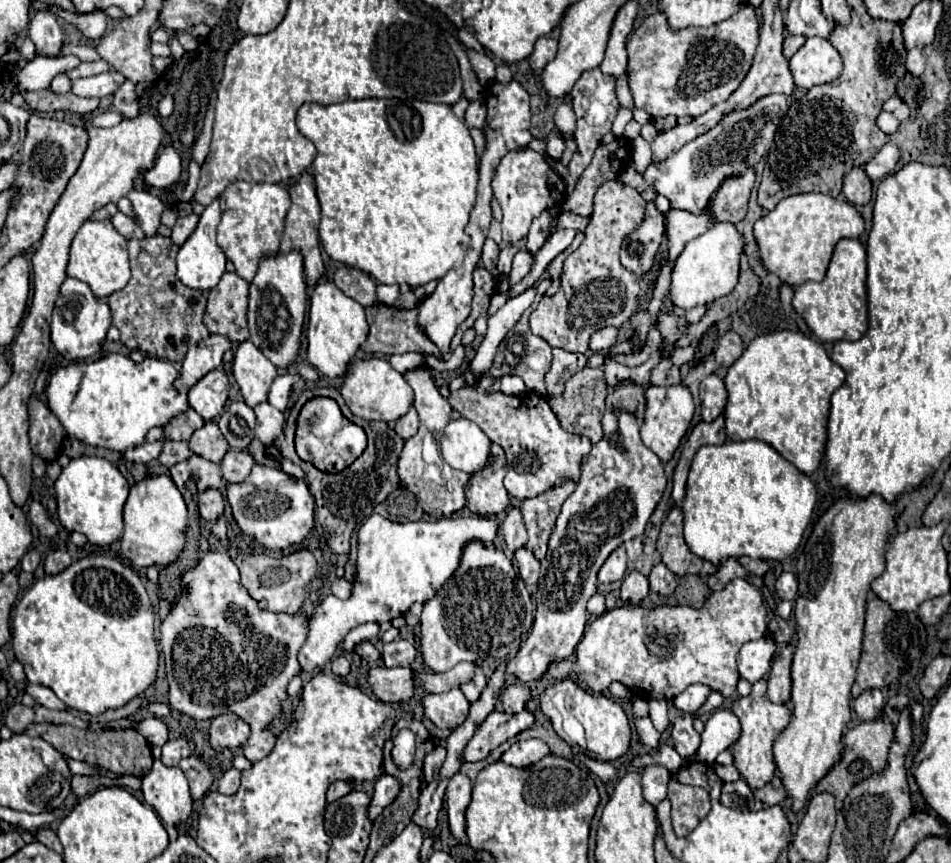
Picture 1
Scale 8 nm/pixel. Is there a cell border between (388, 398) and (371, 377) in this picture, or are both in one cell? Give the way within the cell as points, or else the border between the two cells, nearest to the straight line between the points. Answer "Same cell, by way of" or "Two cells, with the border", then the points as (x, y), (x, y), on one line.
Same cell, by way of (385, 387)

